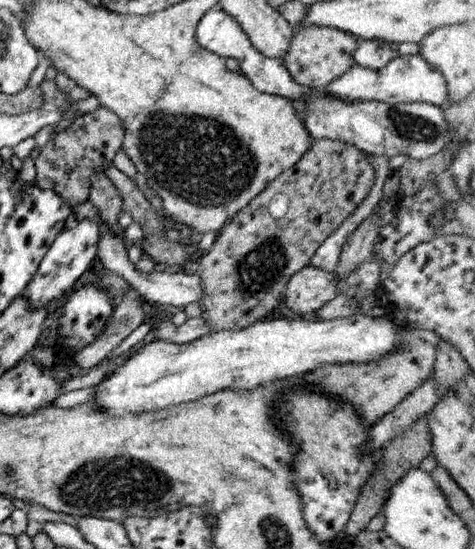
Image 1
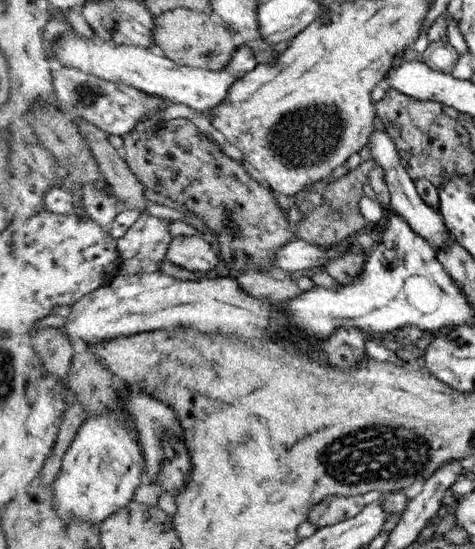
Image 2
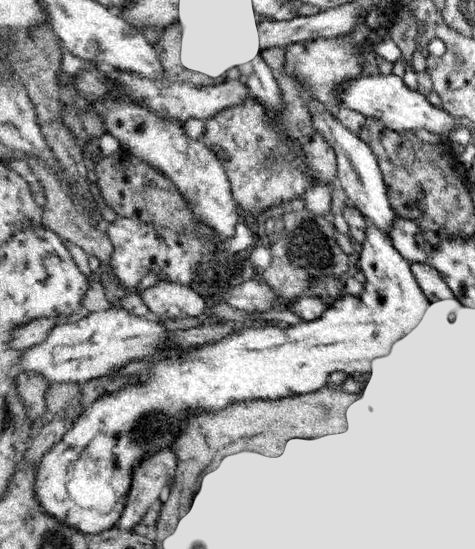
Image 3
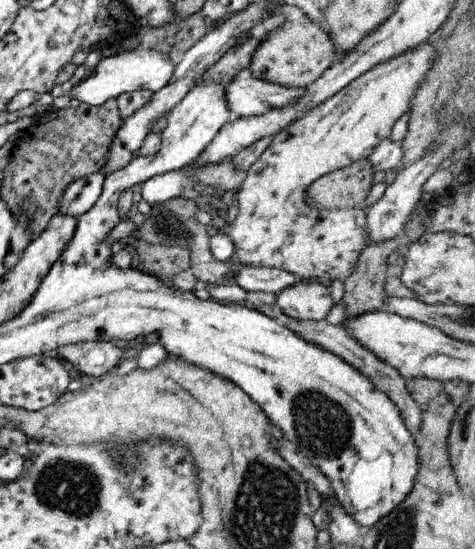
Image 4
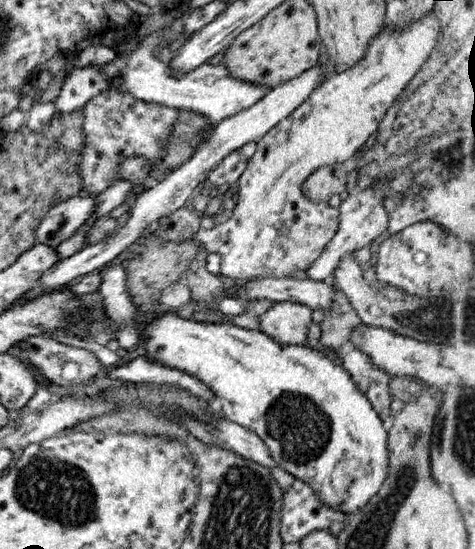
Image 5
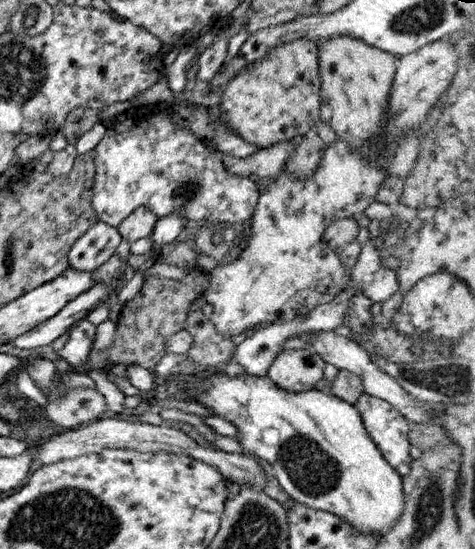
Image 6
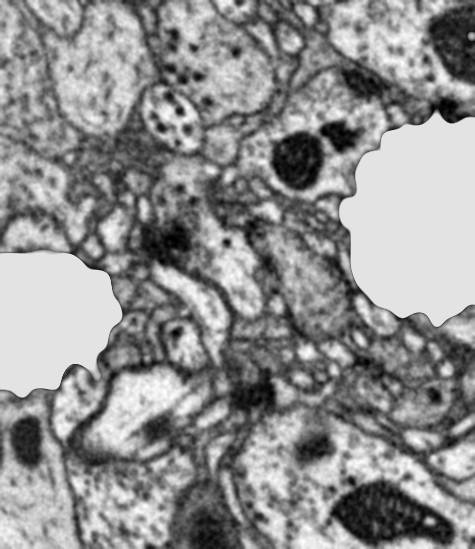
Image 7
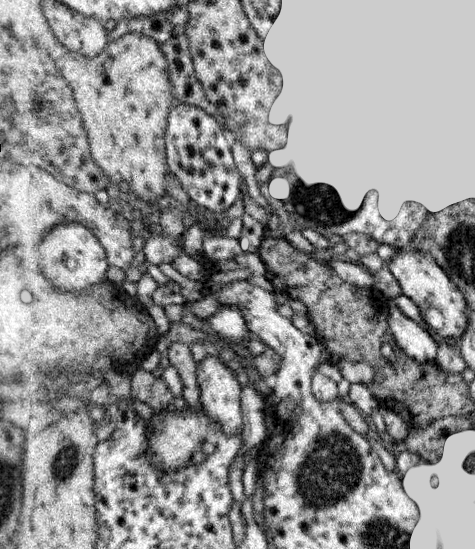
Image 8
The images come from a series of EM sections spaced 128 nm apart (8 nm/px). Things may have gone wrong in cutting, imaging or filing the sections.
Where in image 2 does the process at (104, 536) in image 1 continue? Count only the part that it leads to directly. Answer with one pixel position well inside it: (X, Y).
(328, 546)

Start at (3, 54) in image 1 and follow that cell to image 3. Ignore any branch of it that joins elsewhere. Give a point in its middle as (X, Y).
(470, 10)

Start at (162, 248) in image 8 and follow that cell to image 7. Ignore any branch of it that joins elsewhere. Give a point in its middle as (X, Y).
(113, 228)

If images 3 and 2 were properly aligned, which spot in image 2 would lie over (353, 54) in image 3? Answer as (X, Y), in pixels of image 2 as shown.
(375, 33)

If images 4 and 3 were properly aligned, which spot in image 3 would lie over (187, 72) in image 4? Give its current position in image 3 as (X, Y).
(302, 84)

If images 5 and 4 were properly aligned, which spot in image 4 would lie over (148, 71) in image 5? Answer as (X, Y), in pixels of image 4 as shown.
(166, 61)

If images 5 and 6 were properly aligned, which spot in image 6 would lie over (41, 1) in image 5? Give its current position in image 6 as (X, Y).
(55, 51)

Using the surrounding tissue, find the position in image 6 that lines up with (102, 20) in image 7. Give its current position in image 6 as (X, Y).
(379, 71)

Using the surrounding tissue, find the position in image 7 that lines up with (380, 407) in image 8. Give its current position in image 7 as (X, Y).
(352, 379)

